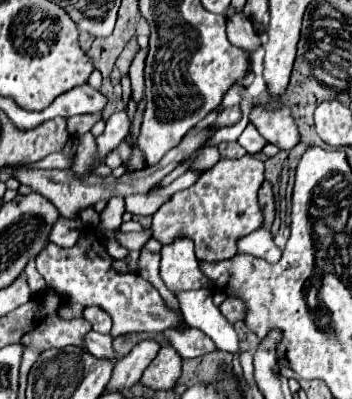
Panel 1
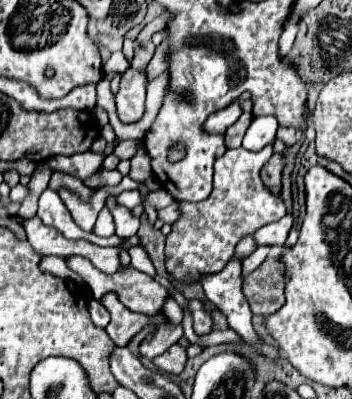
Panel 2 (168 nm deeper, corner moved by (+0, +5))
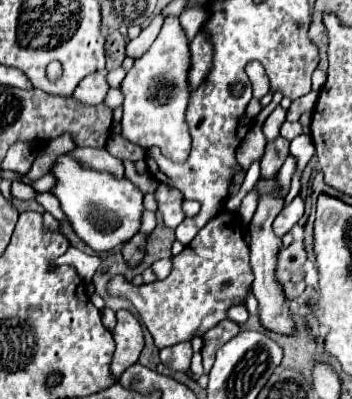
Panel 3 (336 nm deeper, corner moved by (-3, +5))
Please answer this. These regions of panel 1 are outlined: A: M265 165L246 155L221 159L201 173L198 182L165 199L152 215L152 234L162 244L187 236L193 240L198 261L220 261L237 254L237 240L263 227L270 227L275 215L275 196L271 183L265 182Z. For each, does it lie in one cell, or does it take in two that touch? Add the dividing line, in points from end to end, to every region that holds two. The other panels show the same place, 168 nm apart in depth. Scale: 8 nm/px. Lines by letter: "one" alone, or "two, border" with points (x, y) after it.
A: two, border (264, 181), (259, 187), (256, 196), (261, 210), (261, 226)

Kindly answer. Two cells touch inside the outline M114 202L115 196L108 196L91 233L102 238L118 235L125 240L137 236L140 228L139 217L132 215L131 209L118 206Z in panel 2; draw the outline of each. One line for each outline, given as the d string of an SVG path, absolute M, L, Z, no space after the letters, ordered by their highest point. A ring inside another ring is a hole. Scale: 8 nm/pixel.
M108 196L105 207L107 207L114 218L115 235L128 240L132 236L137 236L140 228L139 217L132 215L132 210L118 206L115 202L115 196Z
M103 207L97 217L94 228L92 228L92 234L98 235L98 237L110 237L115 235L115 222L109 209Z

